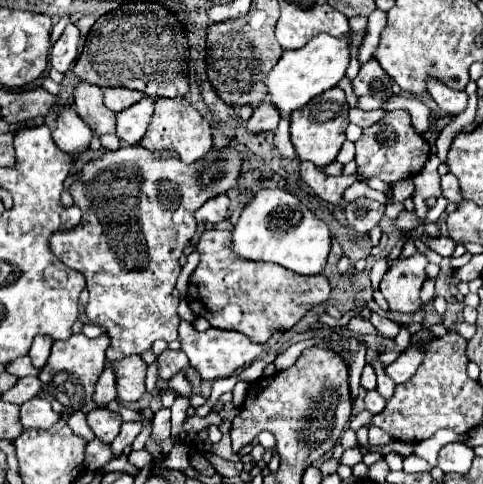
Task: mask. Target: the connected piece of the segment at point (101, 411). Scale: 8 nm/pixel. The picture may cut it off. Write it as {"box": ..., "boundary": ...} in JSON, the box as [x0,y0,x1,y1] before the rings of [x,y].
{"box":[88,408,122,444],"boundary":[[[96,408],[88,412],[88,426],[106,444],[110,444],[122,426],[122,416],[108,408]]]}

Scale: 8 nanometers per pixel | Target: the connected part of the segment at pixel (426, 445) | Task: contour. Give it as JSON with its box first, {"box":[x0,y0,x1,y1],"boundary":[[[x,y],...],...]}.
{"box":[414,432,466,467],"boundary":[[[440,432],[436,436],[432,436],[428,442],[418,442],[414,446],[414,454],[428,460],[430,466],[436,467],[438,465],[438,453],[444,444],[448,442],[464,442],[466,434],[454,434],[454,432]]]}

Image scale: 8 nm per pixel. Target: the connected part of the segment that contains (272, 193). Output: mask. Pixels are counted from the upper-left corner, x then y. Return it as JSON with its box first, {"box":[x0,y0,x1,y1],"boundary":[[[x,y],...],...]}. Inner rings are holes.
{"box":[232,188,330,276],"boundary":[[[262,188],[242,210],[240,220],[234,226],[232,250],[246,260],[274,262],[296,274],[314,276],[326,266],[330,252],[330,230],[294,194],[278,188]]]}

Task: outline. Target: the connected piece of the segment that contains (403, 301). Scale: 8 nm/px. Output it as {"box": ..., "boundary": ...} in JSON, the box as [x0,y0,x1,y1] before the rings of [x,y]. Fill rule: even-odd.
{"box":[380,252,428,313],"boundary":[[[416,252],[384,274],[380,292],[384,294],[390,310],[410,313],[420,308],[420,288],[426,280],[426,264],[428,260],[420,252]]]}

